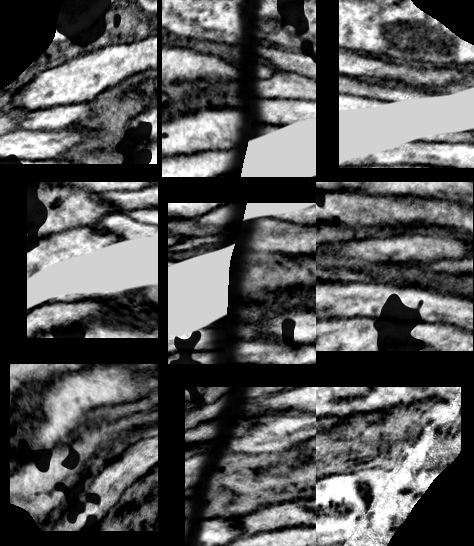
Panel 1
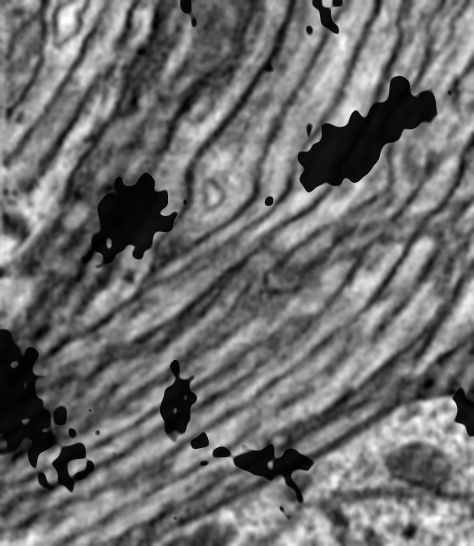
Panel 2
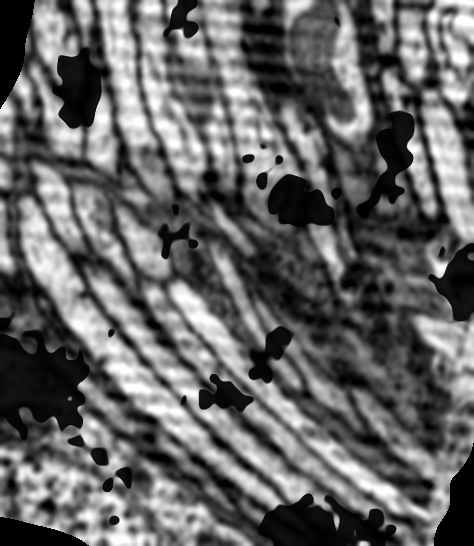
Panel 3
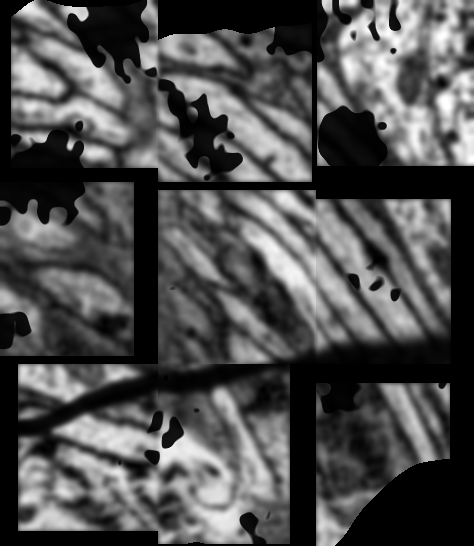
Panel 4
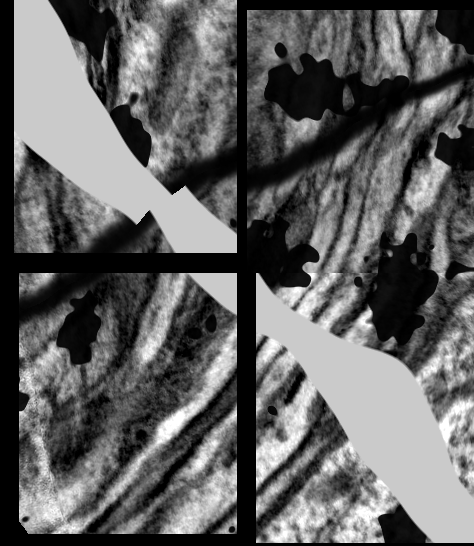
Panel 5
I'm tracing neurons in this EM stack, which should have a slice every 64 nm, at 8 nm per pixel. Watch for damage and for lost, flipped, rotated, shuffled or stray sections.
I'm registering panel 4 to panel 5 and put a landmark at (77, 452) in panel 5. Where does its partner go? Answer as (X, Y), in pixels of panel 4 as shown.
(366, 459)

